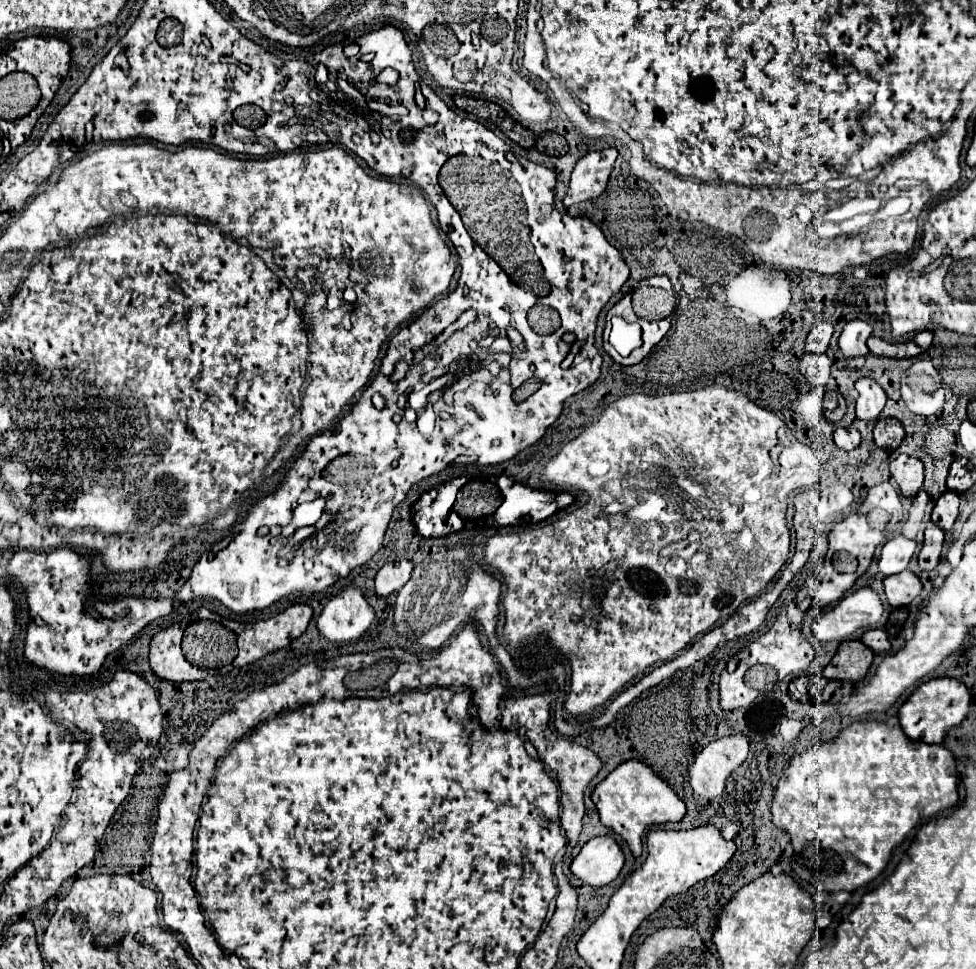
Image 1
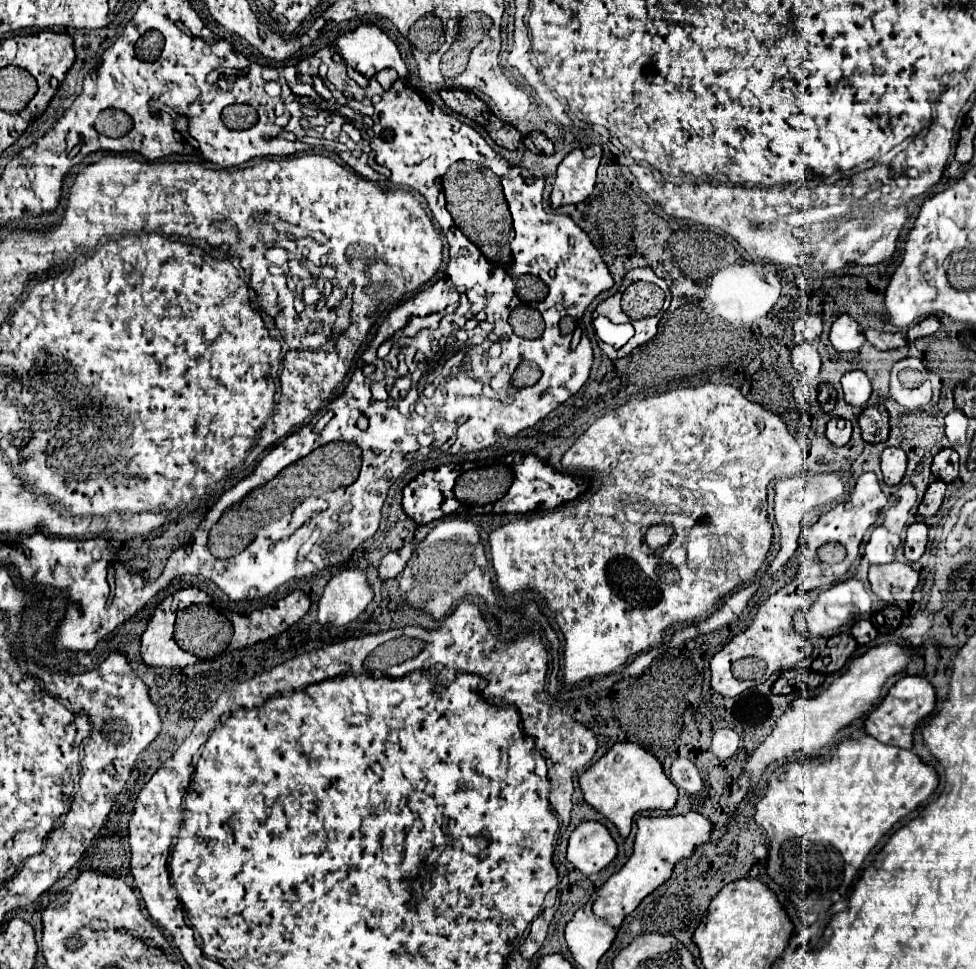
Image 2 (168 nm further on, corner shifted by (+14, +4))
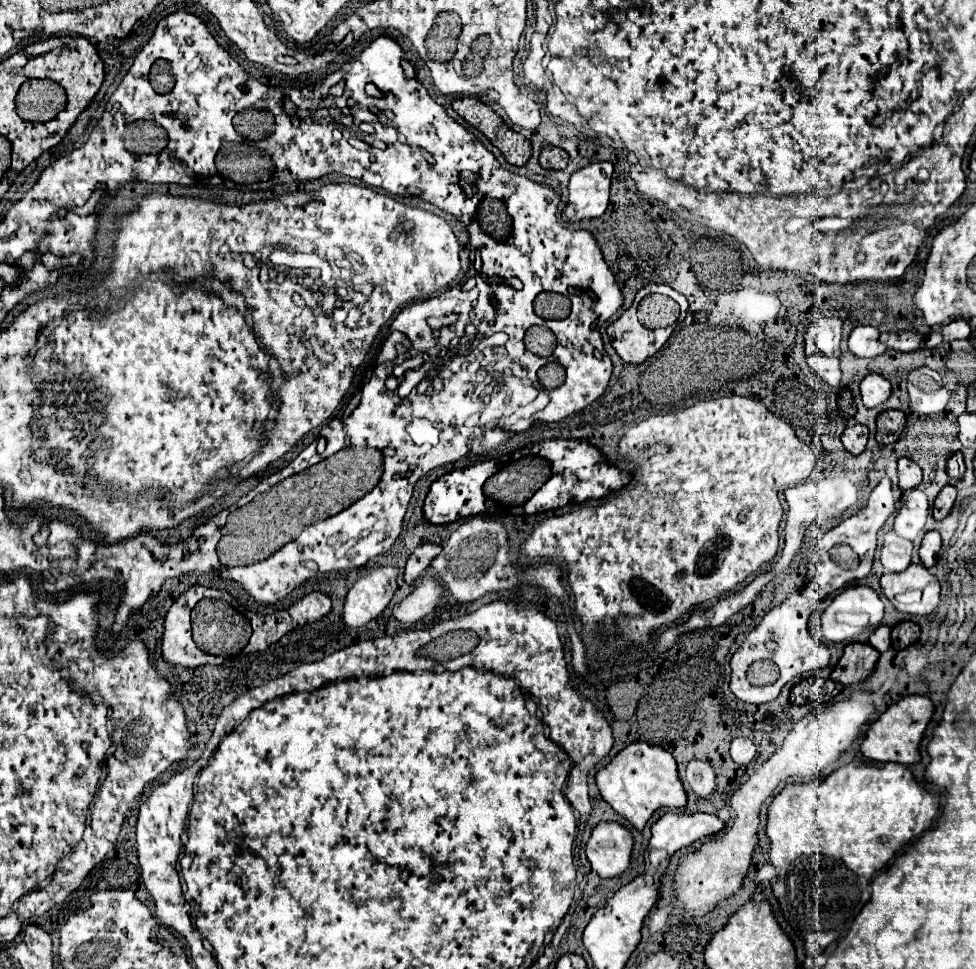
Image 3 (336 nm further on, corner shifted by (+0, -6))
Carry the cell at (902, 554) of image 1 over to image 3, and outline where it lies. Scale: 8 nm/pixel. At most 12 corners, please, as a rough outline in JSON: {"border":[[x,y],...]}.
{"border":[[894,532],[884,536],[880,562],[902,572],[912,558],[912,542]]}

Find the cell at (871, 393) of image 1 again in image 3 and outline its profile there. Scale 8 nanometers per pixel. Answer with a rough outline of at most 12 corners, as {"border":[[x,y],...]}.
{"border":[[880,374],[862,380],[864,406],[884,404],[892,394],[890,380]]}

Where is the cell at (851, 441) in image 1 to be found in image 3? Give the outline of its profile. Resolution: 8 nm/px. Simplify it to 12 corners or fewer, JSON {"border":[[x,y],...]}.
{"border":[[848,426],[842,444],[852,454],[862,454],[868,442],[868,428]]}

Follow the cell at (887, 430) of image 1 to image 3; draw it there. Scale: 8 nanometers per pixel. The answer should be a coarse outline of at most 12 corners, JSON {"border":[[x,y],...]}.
{"border":[[884,410],[878,416],[876,440],[892,444],[906,426],[902,410]]}

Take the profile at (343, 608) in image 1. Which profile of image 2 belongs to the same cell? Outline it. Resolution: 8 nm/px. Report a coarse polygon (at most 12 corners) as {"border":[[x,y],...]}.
{"border":[[344,570],[324,588],[318,622],[342,628],[372,600],[364,572]]}

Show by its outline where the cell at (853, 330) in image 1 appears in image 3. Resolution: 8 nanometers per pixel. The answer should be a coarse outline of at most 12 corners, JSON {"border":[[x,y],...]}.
{"border":[[856,326],[848,348],[858,358],[874,358],[886,352],[872,326]]}

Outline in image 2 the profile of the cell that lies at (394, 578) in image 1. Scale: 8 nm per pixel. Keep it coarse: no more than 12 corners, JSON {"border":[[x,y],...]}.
{"border":[[414,544],[386,554],[378,576],[392,580],[404,570]]}

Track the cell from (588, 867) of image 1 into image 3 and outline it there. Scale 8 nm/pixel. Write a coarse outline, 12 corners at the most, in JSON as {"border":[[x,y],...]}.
{"border":[[600,822],[586,856],[602,878],[630,864],[632,834]]}

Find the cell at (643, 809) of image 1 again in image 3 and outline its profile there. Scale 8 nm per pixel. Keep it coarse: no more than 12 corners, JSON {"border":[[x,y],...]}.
{"border":[[632,742],[598,774],[602,798],[642,830],[686,806],[674,756]]}

